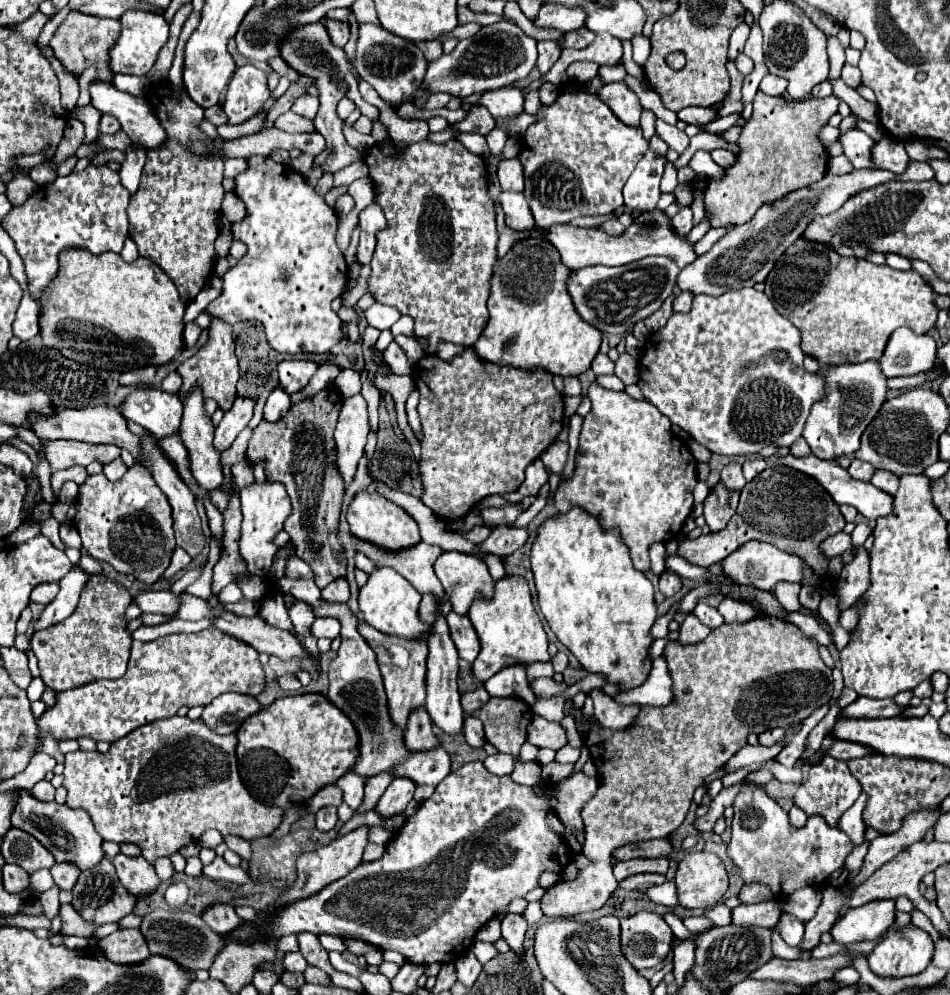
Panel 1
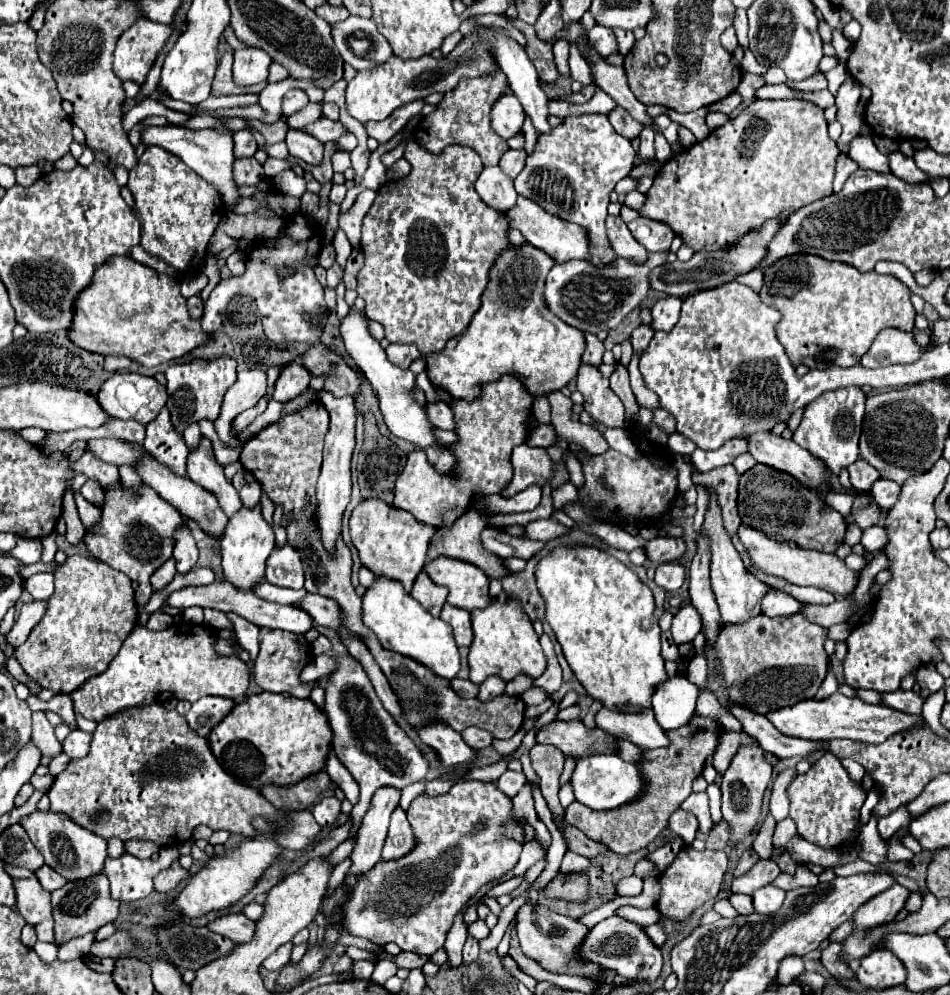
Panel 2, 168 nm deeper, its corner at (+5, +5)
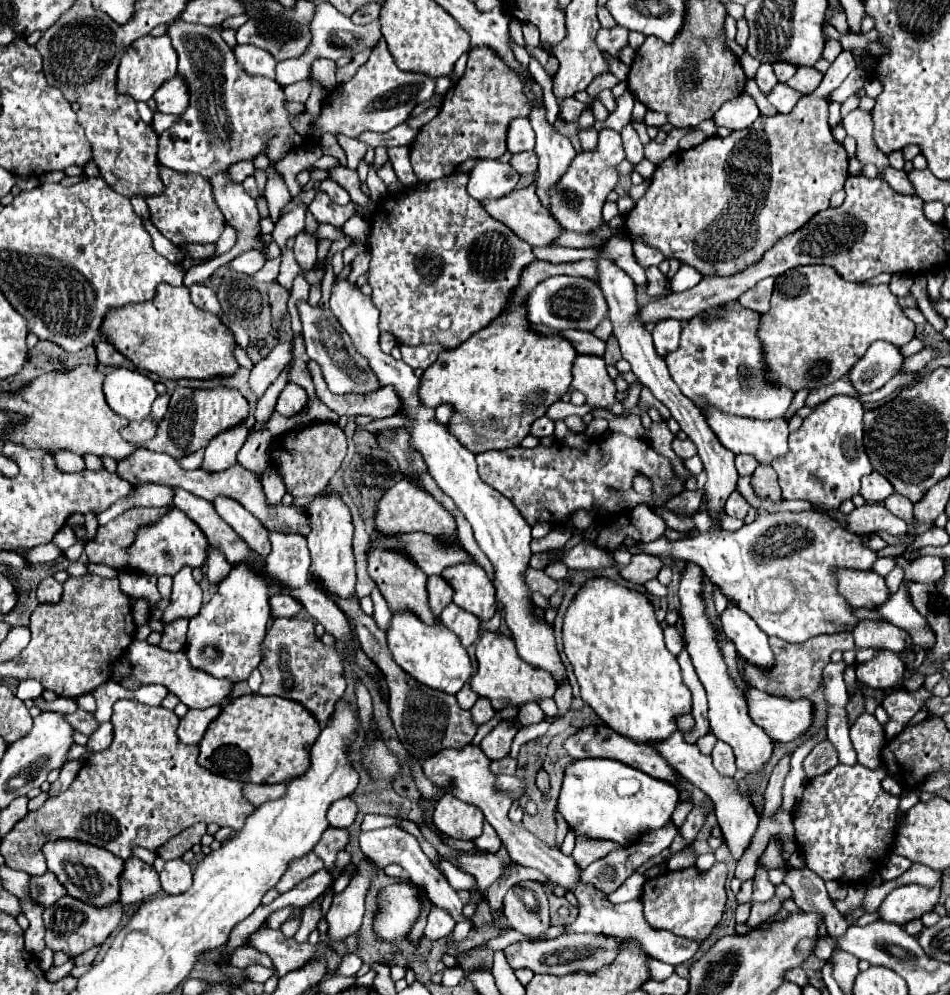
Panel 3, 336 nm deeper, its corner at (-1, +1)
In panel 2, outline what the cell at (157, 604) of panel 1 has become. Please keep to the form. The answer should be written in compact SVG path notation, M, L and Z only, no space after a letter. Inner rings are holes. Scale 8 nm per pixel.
M212 582L206 586L188 586L188 588L182 588L178 592L172 592L168 596L168 606L176 606L176 608L190 608L190 606L204 608L204 606L208 606L208 608L216 608L222 612L236 612L238 616L250 620L258 628L280 628L280 630L288 630L294 634L306 634L312 628L312 618L308 618L308 614L304 614L304 610L294 608L294 606L280 606L276 602L268 602L264 598L258 598L254 592L236 590L236 588L228 586L226 582Z

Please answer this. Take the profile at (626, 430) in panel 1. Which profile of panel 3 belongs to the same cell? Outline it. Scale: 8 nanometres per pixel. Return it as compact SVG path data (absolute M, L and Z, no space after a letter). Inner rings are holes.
M578 356L572 368L572 388L586 396L586 404L610 412L610 406L618 404L618 390L614 380L606 372L606 364L598 356Z

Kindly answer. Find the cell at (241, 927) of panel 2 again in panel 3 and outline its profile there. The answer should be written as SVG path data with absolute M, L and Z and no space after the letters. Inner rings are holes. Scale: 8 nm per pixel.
M260 928L260 930L252 932L246 938L246 944L256 948L262 954L268 954L280 976L284 976L296 968L302 968L314 956L320 956L320 958L324 956L328 960L328 972L334 972L342 958L340 952L328 950L322 942L316 946L312 946L308 942L298 944L294 938L286 938L280 930L272 930L272 928Z

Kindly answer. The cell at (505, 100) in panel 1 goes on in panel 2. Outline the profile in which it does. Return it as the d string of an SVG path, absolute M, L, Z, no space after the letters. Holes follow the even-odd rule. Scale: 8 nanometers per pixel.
M504 94L492 108L492 128L504 140L516 136L524 124L524 110L514 94Z

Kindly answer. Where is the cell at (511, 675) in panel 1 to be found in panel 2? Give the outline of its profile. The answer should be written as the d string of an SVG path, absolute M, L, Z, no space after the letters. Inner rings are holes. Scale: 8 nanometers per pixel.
M486 678L486 682L480 684L480 692L478 692L478 700L480 702L490 702L496 696L500 696L506 688L506 682L500 682L500 678Z

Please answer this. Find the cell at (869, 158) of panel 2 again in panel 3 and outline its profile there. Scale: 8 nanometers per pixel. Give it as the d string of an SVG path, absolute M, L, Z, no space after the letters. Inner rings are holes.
M888 166L883 172L880 172L879 175L900 194L914 194L914 188L910 184L910 180L906 178L906 172L904 170L896 170L892 166Z

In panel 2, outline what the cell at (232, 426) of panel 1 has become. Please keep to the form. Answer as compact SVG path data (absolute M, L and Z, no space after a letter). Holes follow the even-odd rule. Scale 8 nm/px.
M244 370L238 372L238 380L232 384L232 388L228 388L224 402L222 402L222 412L218 416L218 420L214 422L216 432L220 434L220 440L226 442L228 446L236 446L238 438L232 438L232 434L228 434L228 422L232 422L232 418L252 406L256 406L256 402L266 394L266 372L264 370Z

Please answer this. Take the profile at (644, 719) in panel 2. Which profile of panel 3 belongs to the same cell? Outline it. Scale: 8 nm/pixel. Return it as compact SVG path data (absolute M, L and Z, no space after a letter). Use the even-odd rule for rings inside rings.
M682 732L670 734L670 738L666 738L666 742L648 742L648 746L654 746L658 750L658 754L662 754L662 758L666 758L666 762L670 762L674 766L674 770L678 770L688 782L692 782L696 788L700 788L702 792L706 792L712 798L712 802L716 806L716 818L718 818L722 836L726 838L732 856L738 860L742 856L742 852L748 848L748 844L756 832L760 816L754 810L754 806L748 802L748 798L744 798L738 792L734 778L718 774L712 766L712 758L700 754L696 744L688 744L684 740Z

